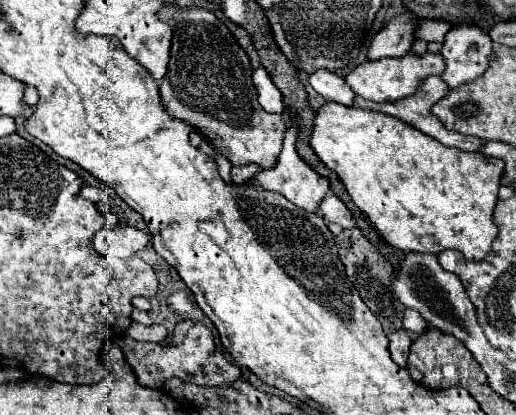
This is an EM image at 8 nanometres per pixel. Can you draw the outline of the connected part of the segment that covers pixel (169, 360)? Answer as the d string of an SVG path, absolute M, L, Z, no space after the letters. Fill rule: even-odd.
M180 320L174 328L172 344L143 343L132 340L127 334L118 338L118 344L134 368L138 382L148 388L160 388L160 382L166 378L178 376L184 382L200 384L200 386L230 386L230 382L240 378L240 368L228 362L218 350L214 340L208 336L208 328L202 322Z

